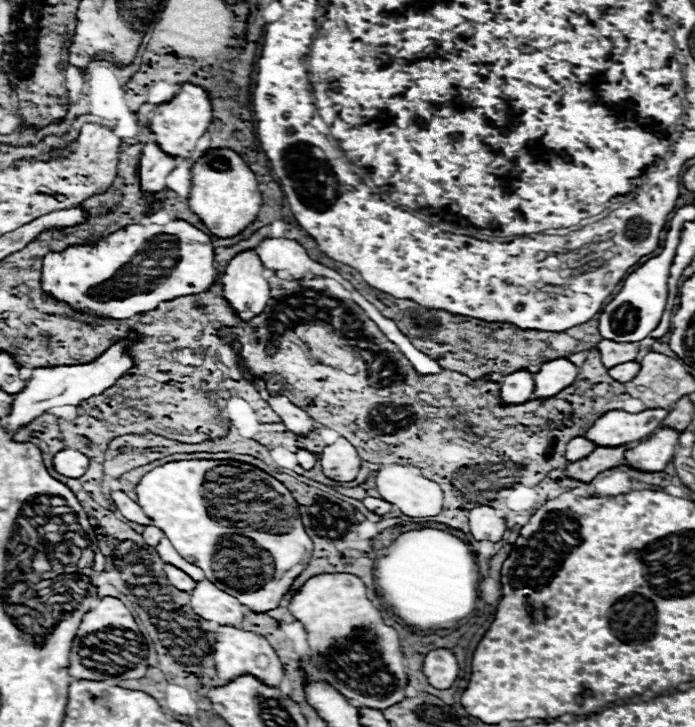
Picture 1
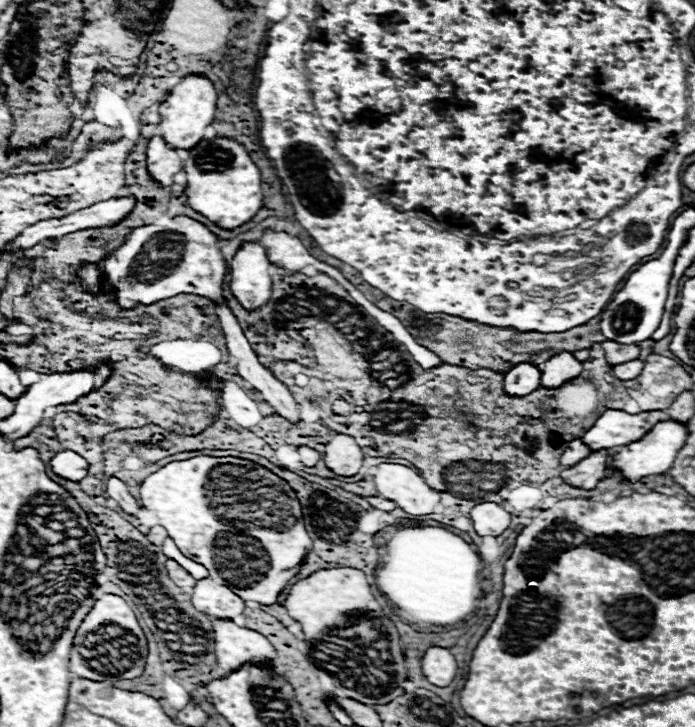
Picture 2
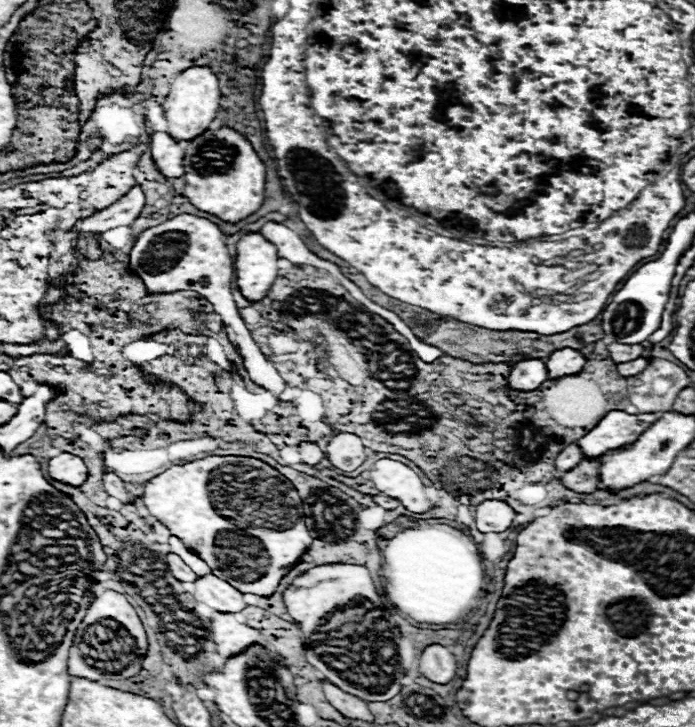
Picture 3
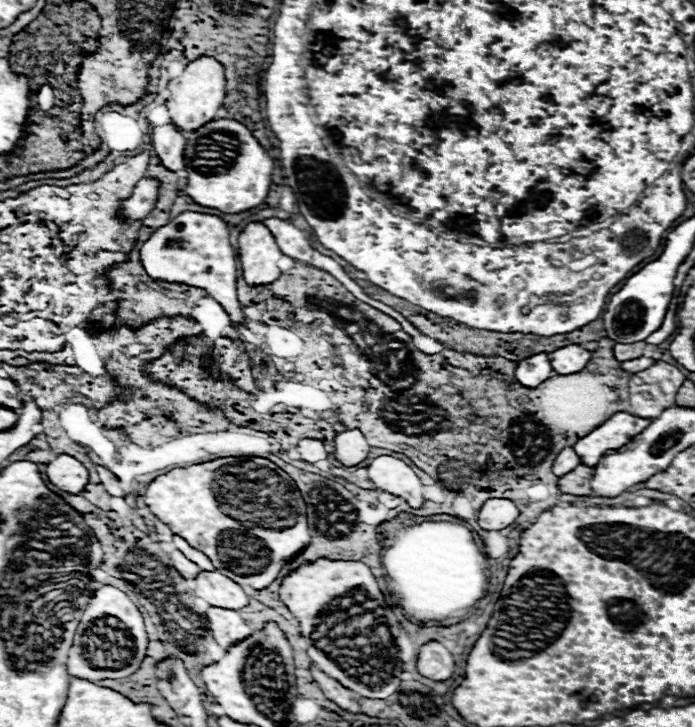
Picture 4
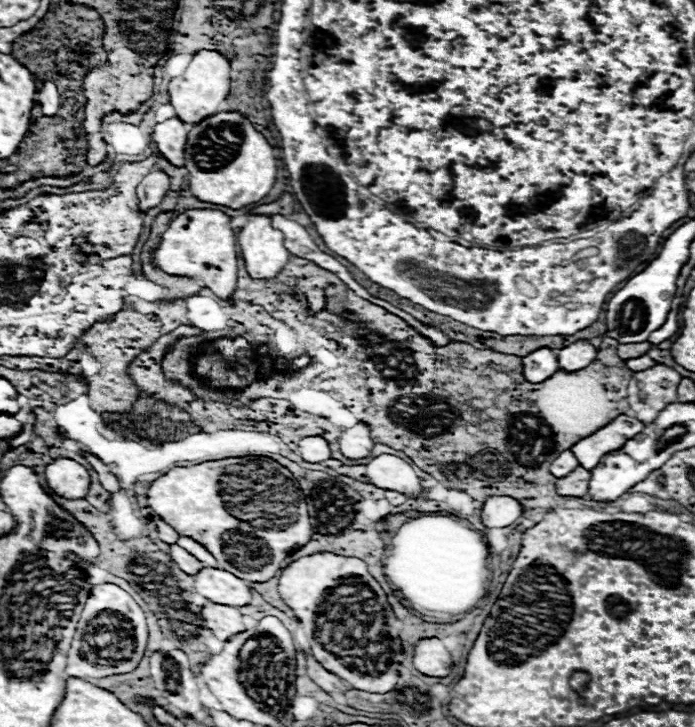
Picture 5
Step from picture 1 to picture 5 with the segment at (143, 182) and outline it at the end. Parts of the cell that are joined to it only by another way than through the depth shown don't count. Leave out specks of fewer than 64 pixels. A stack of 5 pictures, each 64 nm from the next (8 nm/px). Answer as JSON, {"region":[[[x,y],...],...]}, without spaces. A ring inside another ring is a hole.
{"region":[[[176,116],[156,124],[152,132],[152,140],[156,142],[158,152],[174,166],[184,166],[186,138],[188,138],[190,126],[180,122]]]}

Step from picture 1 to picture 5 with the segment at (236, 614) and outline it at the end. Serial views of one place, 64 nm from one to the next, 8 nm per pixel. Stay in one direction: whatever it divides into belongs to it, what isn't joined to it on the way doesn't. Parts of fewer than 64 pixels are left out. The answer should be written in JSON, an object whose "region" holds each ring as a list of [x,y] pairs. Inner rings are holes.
{"region":[[[202,568],[194,576],[194,588],[210,602],[224,606],[246,606],[252,600],[252,590],[248,590],[244,580],[218,568]]]}

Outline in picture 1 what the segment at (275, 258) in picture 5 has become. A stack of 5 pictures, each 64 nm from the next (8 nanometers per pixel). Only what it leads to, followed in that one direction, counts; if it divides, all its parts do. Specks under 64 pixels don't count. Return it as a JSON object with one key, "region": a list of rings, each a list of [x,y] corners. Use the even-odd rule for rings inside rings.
{"region":[[[242,252],[234,256],[224,268],[220,276],[220,284],[222,284],[222,296],[226,298],[226,302],[242,322],[250,322],[256,314],[264,312],[266,300],[270,298],[270,286],[264,278],[264,266],[254,252]]]}

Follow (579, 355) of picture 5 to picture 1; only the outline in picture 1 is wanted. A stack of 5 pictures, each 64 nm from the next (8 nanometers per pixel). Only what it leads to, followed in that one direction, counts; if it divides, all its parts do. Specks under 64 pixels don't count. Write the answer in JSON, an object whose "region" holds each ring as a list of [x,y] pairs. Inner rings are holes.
{"region":[[[566,358],[550,360],[542,366],[540,372],[534,374],[532,396],[536,400],[552,398],[552,394],[558,394],[560,390],[564,390],[564,386],[570,386],[576,380],[576,374],[578,374],[578,368],[570,360]]]}

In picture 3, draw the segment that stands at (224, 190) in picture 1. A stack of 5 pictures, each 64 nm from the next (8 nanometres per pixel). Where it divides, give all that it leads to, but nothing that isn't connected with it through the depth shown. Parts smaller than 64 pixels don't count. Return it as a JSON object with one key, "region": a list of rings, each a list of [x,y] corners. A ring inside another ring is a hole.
{"region":[[[206,130],[192,142],[184,144],[184,154],[184,192],[194,208],[218,216],[224,222],[236,224],[262,206],[266,166],[256,156],[250,142],[236,130]]]}

